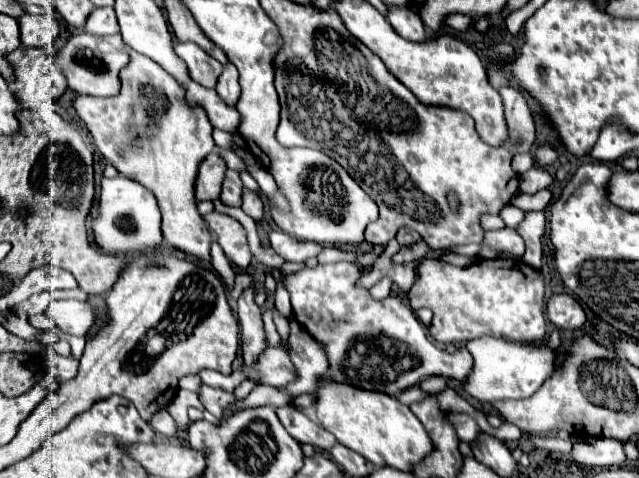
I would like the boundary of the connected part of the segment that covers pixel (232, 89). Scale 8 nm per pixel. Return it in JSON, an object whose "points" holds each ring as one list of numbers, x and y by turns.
{"points":[[228,64,224,68,222,76,218,78,216,92,222,100,228,102,228,106,236,106,236,102,240,98,240,84,238,84,238,70,234,64]]}

